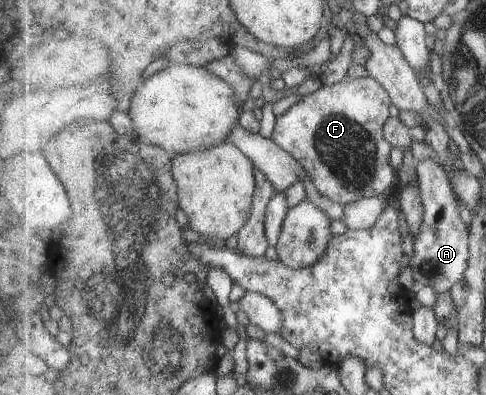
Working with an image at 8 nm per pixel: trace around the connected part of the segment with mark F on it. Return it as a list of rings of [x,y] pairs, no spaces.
[[[345,75],[340,82],[323,84],[312,94],[301,96],[285,113],[276,116],[274,132],[270,137],[305,168],[317,192],[333,203],[347,206],[368,197],[388,195],[397,183],[397,171],[391,166],[393,144],[384,134],[385,124],[390,120],[391,104],[389,92],[375,78],[351,78]]]

